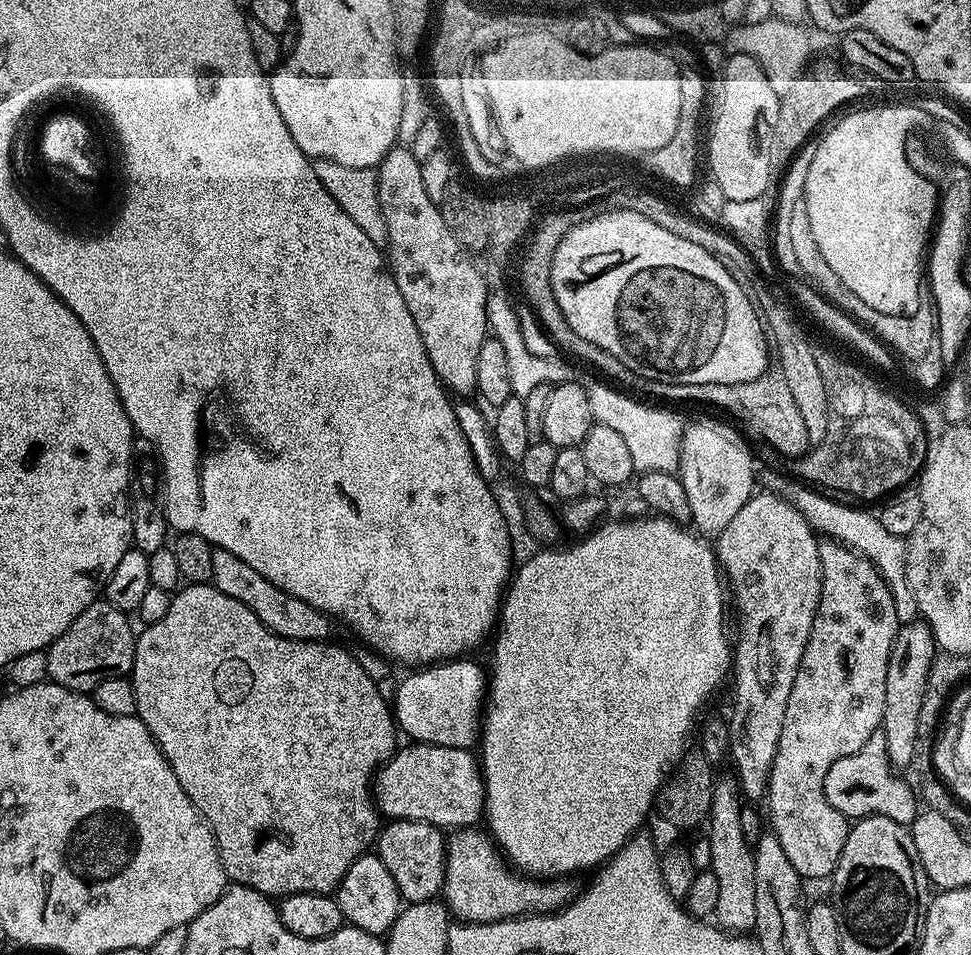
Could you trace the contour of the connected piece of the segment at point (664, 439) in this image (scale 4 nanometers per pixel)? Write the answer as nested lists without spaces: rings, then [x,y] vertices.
[[[589,383],[587,389],[593,421],[618,430],[618,434],[626,438],[626,446],[630,446],[630,458],[634,458],[637,469],[660,468],[670,472],[679,465],[682,428],[676,425],[675,418],[666,409],[635,404],[628,396],[612,396],[611,390],[604,384]]]

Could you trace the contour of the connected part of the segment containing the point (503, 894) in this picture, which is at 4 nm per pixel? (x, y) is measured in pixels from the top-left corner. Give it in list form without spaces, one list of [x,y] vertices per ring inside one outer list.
[[[476,830],[453,831],[446,840],[442,899],[457,921],[477,924],[530,912],[555,912],[573,899],[571,879],[537,878],[513,870],[487,831],[472,831]]]

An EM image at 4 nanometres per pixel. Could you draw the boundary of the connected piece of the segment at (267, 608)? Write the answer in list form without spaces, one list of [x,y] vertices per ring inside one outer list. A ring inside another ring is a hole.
[[[213,547],[214,574],[211,583],[222,594],[230,594],[230,598],[238,598],[242,606],[246,606],[269,630],[282,638],[291,640],[327,641],[332,632],[333,621],[314,606],[302,602],[302,598],[294,598],[294,594],[283,592],[276,584],[271,584],[254,566],[246,566],[242,558],[230,554],[230,550]],[[332,623],[332,624],[331,624]]]

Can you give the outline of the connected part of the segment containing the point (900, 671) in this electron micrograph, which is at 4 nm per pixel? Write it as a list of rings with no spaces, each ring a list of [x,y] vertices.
[[[917,618],[911,623],[901,623],[896,629],[894,646],[890,650],[890,662],[886,670],[886,710],[882,730],[886,734],[886,748],[891,767],[896,770],[908,768],[916,756],[916,744],[920,740],[918,734],[918,710],[922,710],[922,694],[926,694],[926,678],[930,674],[932,659],[936,657],[938,649],[936,639],[930,626],[923,619]]]

